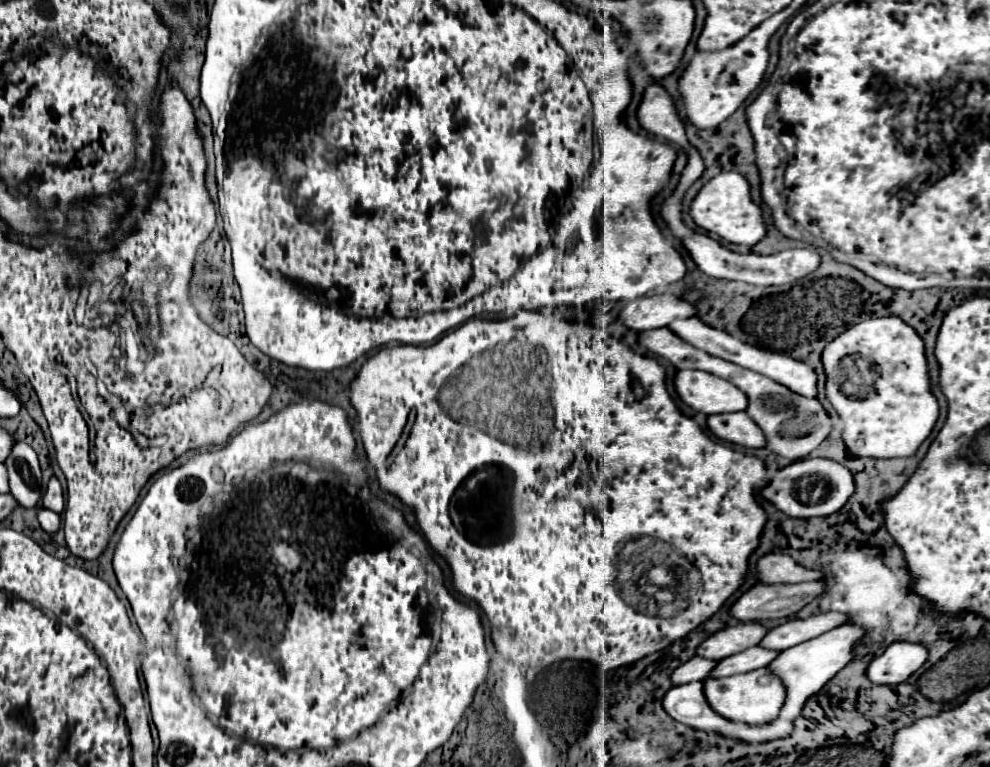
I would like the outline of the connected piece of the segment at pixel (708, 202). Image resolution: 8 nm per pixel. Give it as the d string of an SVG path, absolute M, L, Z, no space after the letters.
M736 171L712 177L690 201L690 217L700 229L718 235L724 243L752 247L766 235L766 227L762 225L760 217L760 207L750 197L750 185Z

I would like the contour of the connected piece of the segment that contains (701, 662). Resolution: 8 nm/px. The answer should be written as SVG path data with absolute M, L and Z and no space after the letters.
M692 657L690 661L682 663L680 667L676 667L670 673L670 681L672 681L672 685L684 685L684 683L690 683L690 681L704 681L714 665L716 665L716 661Z

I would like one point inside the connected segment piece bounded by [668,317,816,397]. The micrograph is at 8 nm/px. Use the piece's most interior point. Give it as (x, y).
(800, 378)

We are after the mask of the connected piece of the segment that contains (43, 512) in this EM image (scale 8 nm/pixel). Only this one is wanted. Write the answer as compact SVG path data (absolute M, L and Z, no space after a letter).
M38 509L38 521L40 521L40 525L42 525L42 529L46 533L54 533L58 529L58 525L60 525L58 513L48 511L48 509Z

